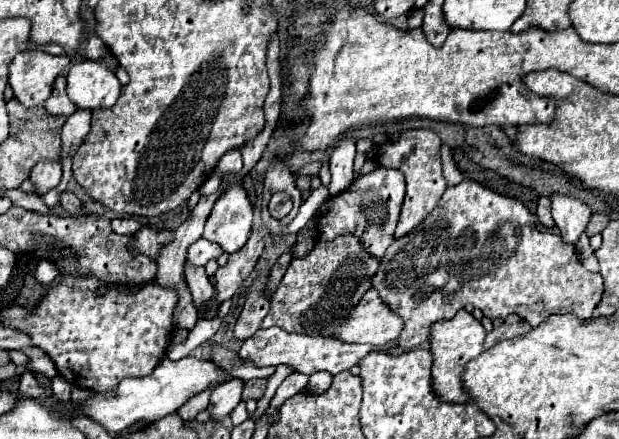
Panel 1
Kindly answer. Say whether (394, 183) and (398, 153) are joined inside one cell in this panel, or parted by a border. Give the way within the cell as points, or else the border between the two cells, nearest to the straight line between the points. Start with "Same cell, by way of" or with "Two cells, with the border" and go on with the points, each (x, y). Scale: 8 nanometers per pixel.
Two cells, with the border (379, 166), (387, 167), (388, 169), (398, 169), (398, 171), (401, 171), (405, 177), (405, 199), (402, 205), (398, 226), (395, 230), (395, 238)

